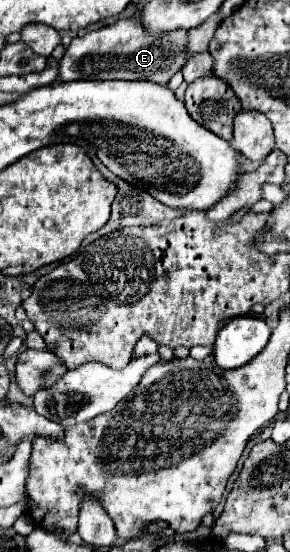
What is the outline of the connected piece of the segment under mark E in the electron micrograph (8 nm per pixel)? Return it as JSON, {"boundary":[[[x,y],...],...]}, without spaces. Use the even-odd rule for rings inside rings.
{"boundary":[[[137,18],[119,20],[111,26],[87,32],[71,40],[65,56],[59,60],[57,80],[149,80],[155,84],[167,84],[173,74],[181,72],[191,52],[187,50],[189,32],[177,28],[177,32],[161,32],[161,36],[149,36]]]}

